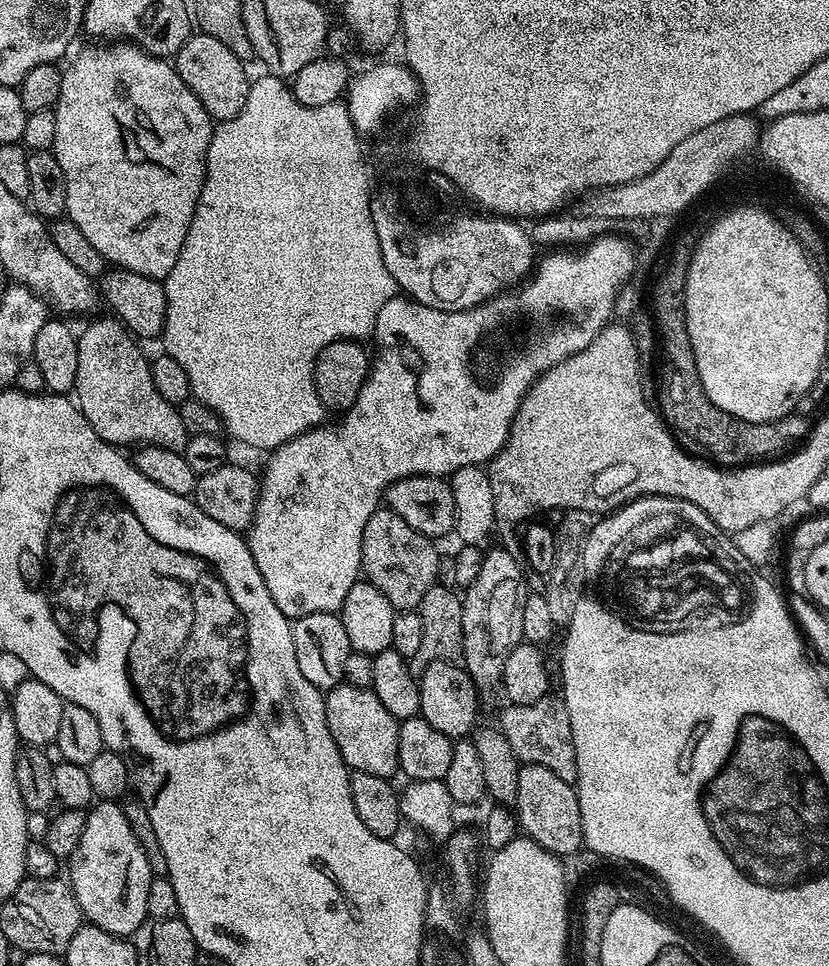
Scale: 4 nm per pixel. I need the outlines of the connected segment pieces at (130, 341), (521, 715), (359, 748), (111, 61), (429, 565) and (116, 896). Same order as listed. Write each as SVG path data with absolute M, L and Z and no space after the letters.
M115 318L107 319L94 321L84 333L79 333L76 342L80 361L74 400L80 413L107 444L151 446L183 453L189 434L182 426L177 405L158 394L149 361L140 357L137 341L124 325Z
M549 694L538 702L529 704L508 704L501 714L498 727L504 733L506 742L510 742L510 750L520 759L521 765L537 764L546 766L546 770L554 770L562 782L576 783L576 733L570 726L570 714L559 695Z
M343 682L327 689L324 713L336 748L342 754L344 765L352 772L378 774L389 778L397 775L400 767L398 740L400 724L395 716L378 702L371 688L355 688Z
M108 42L105 48L84 48L77 54L76 61L69 68L63 69L63 74L62 94L58 94L55 107L54 142L50 151L58 158L58 166L62 166L66 182L64 210L67 219L72 220L78 230L82 230L82 235L90 241L90 246L94 246L94 250L98 250L98 254L102 254L102 258L109 265L134 270L134 274L142 274L162 282L168 277L170 270L174 270L174 262L178 262L186 230L190 230L192 215L204 185L204 167L208 164L208 147L212 141L214 121L167 59L151 56L131 42Z
M387 506L377 508L366 522L366 530L362 530L362 554L360 567L367 583L373 584L382 594L386 594L386 602L401 612L419 609L426 590L436 584L438 562L441 553L429 537L422 535L414 526L410 526L398 514L394 514Z
M102 800L93 803L87 809L86 830L82 830L82 842L78 842L78 850L67 861L67 879L72 885L72 893L80 907L80 915L87 923L98 926L115 936L131 937L138 926L148 919L146 910L146 894L150 894L150 882L154 879L150 870L150 862L146 862L146 850L134 838L134 830L130 830L130 822L126 822L123 807L115 800Z

